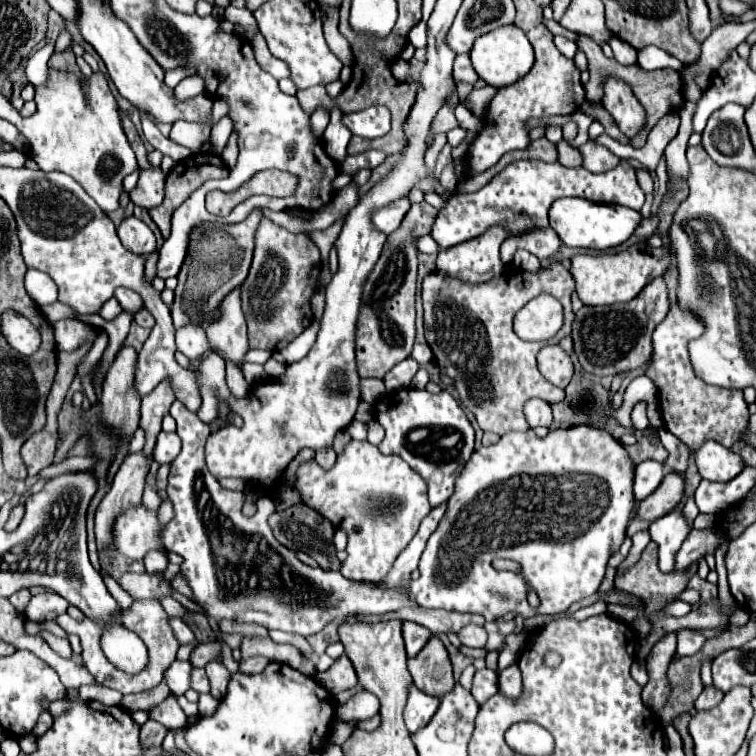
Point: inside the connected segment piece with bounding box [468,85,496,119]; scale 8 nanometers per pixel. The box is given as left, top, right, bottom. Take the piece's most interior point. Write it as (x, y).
(479, 100)

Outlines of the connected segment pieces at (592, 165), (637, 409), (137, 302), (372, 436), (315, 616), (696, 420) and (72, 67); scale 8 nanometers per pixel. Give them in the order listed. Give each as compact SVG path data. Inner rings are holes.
M588 141L586 145L582 145L580 153L584 157L584 167L588 171L592 171L592 173L610 171L620 163L620 159L614 153L610 153L606 147L602 147L602 145L594 143L594 141Z
M640 401L632 409L632 421L636 427L648 427L648 417L646 417L646 403Z
M116 289L114 297L120 301L120 305L122 305L124 309L134 309L134 313L138 313L138 311L144 307L140 295L134 293L134 291L130 291L130 289Z
M370 421L370 423L368 423L368 443L372 443L372 445L380 445L382 439L384 439L382 425L380 425L378 421Z
M180 401L172 403L170 415L176 419L176 433L182 439L182 451L170 465L168 497L174 505L174 517L162 529L162 543L166 551L174 551L184 557L180 573L188 581L194 601L202 607L206 617L214 619L216 623L222 619L258 623L266 629L280 629L306 637L322 631L332 621L344 623L352 615L384 615L402 607L416 607L416 601L408 595L410 575L418 567L418 559L426 547L426 541L436 531L446 505L434 507L422 519L418 533L398 555L390 573L382 581L352 581L342 577L339 571L312 568L302 563L294 551L278 545L268 525L268 515L246 517L242 513L242 491L224 489L208 473L204 463L204 445L212 433L212 427L202 423L196 413L188 411ZM294 577L303 579L294 583ZM306 583L316 585L316 591L310 591Z
M674 303L666 319L656 327L652 335L652 355L644 371L644 375L658 387L658 407L664 427L682 439L682 443L686 443L692 451L698 451L710 439L724 447L732 447L736 441L744 439L744 429L750 417L740 389L714 387L694 375L686 345L690 339L696 339L702 333L704 323L692 311Z
M68 45L66 51L62 51L62 53L54 53L54 55L52 55L52 57L50 57L50 67L54 67L54 69L62 69L62 71L72 71L72 73L76 73L76 75L82 77L80 69L78 69L78 65L76 65L76 61L74 61L72 45Z

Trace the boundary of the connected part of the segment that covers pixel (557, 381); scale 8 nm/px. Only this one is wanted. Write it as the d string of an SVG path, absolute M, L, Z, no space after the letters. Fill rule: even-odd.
M548 345L538 353L538 369L550 383L560 389L570 383L574 371L570 357L562 351L560 345Z

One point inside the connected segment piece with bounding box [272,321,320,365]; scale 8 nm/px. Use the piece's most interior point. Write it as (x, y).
(301, 345)

